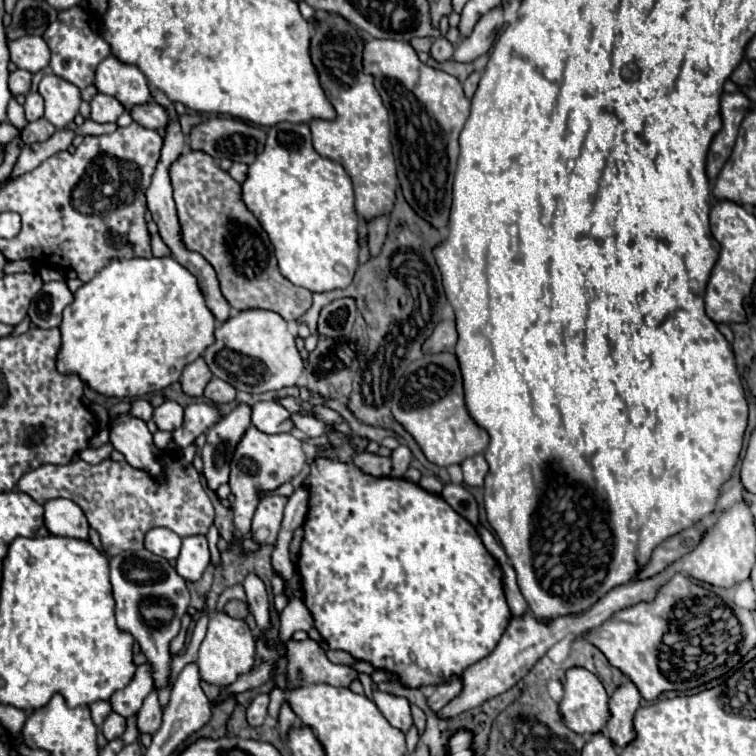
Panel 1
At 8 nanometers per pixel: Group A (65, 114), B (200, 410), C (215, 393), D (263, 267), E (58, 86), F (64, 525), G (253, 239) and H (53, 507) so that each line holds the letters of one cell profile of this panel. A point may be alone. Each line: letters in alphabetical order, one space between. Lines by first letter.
A E
B
C
D G
F H

